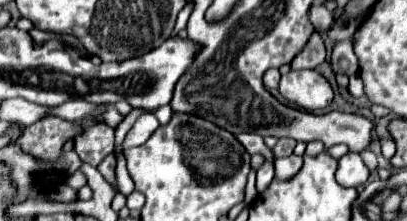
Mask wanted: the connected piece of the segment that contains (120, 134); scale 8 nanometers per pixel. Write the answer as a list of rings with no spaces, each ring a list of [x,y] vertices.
[[[133,109],[133,111],[131,111],[129,115],[125,115],[125,119],[115,127],[115,149],[113,149],[115,155],[119,155],[119,153],[123,151],[121,143],[123,143],[123,139],[125,139],[125,133],[131,129],[131,125],[135,123],[135,119],[137,119],[141,113],[143,113],[141,109]]]

